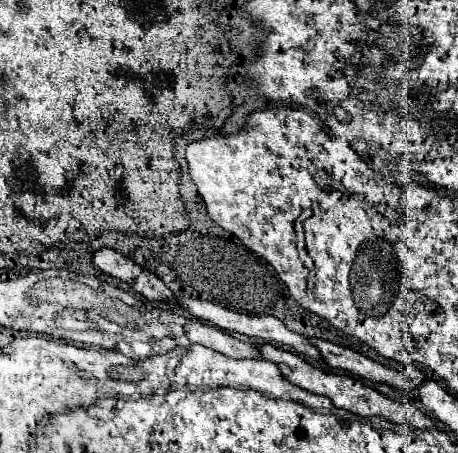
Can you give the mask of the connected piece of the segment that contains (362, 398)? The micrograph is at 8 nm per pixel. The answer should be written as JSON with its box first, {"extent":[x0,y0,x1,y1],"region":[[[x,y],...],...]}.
{"extent":[260,343,436,429],"region":[[[266,343],[264,347],[260,347],[260,351],[262,351],[262,359],[268,359],[268,361],[276,363],[276,365],[280,367],[282,375],[284,375],[290,383],[294,383],[294,385],[298,385],[298,387],[302,387],[302,389],[306,389],[306,391],[312,391],[312,393],[320,393],[320,395],[330,397],[332,403],[334,403],[336,407],[340,407],[340,409],[346,409],[346,411],[356,413],[356,415],[362,415],[362,417],[378,415],[378,417],[384,417],[384,419],[388,419],[388,421],[392,421],[392,423],[410,425],[412,429],[434,429],[434,427],[436,427],[434,421],[432,421],[426,413],[422,413],[416,405],[392,401],[392,399],[384,397],[382,393],[378,393],[376,389],[364,385],[364,383],[358,381],[358,379],[352,379],[352,377],[346,377],[346,375],[336,375],[336,373],[330,373],[330,371],[322,371],[322,369],[310,365],[308,361],[300,359],[298,355],[294,355],[294,353],[290,353],[290,351],[284,351],[284,349],[278,349],[278,347],[274,347],[274,345],[268,345],[268,343]]]}

